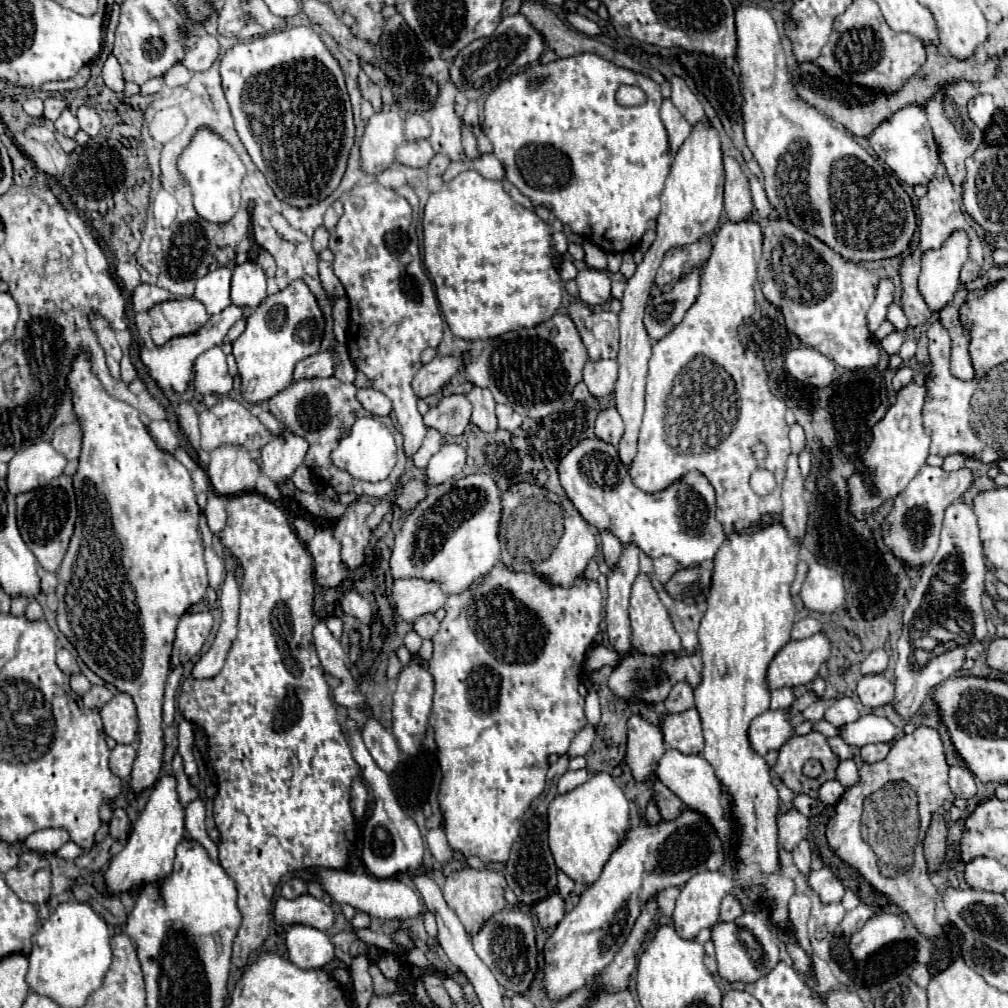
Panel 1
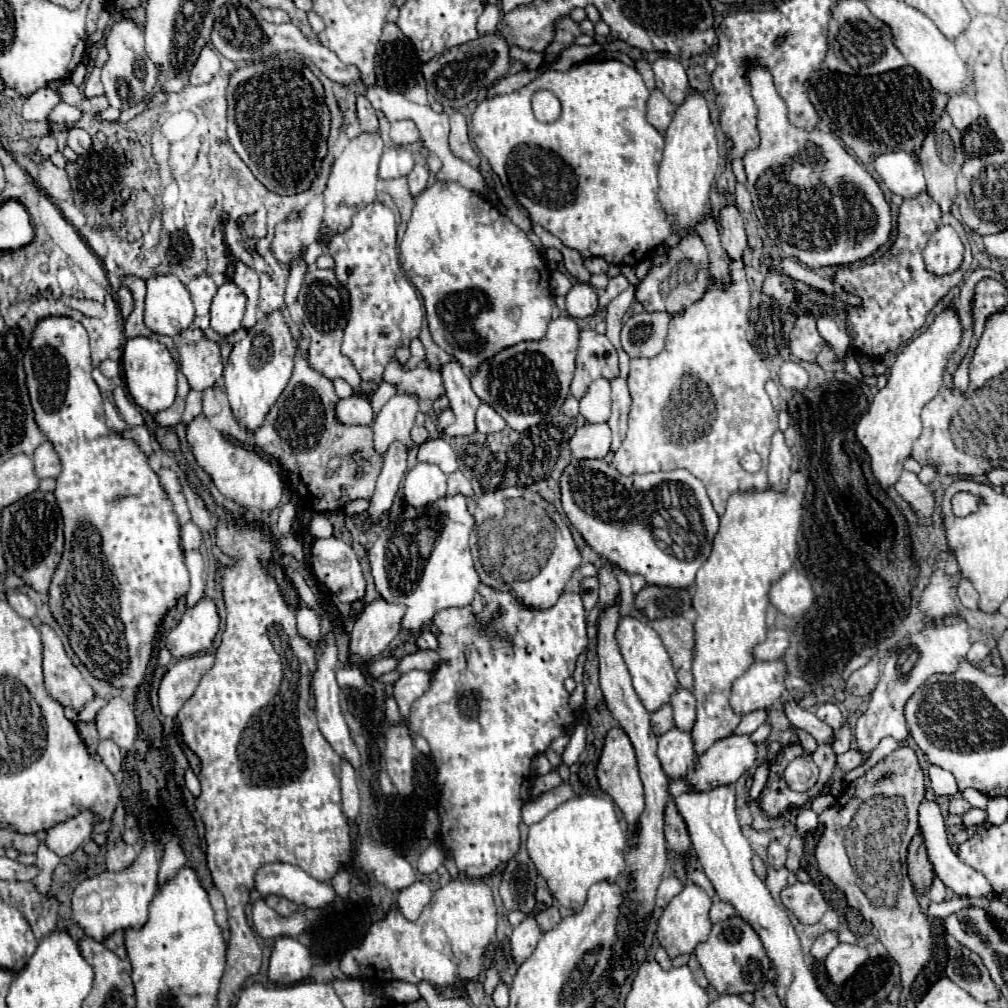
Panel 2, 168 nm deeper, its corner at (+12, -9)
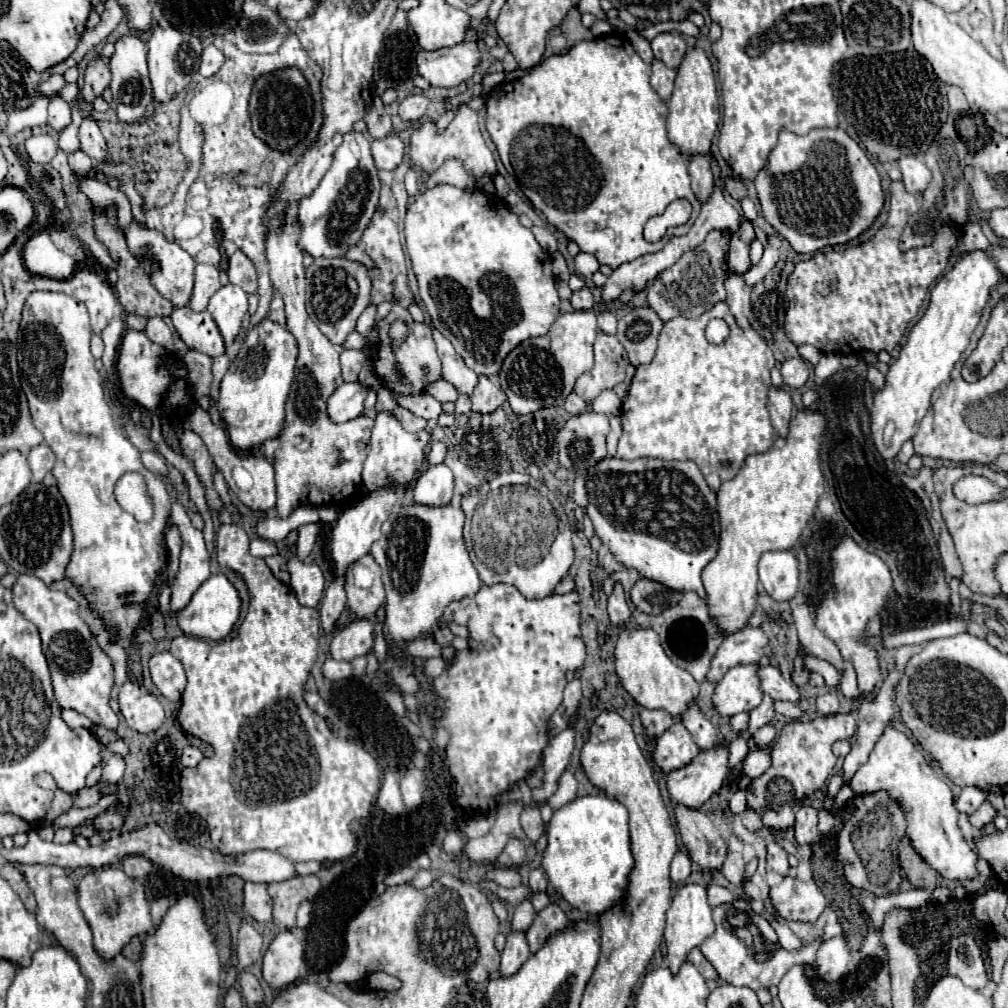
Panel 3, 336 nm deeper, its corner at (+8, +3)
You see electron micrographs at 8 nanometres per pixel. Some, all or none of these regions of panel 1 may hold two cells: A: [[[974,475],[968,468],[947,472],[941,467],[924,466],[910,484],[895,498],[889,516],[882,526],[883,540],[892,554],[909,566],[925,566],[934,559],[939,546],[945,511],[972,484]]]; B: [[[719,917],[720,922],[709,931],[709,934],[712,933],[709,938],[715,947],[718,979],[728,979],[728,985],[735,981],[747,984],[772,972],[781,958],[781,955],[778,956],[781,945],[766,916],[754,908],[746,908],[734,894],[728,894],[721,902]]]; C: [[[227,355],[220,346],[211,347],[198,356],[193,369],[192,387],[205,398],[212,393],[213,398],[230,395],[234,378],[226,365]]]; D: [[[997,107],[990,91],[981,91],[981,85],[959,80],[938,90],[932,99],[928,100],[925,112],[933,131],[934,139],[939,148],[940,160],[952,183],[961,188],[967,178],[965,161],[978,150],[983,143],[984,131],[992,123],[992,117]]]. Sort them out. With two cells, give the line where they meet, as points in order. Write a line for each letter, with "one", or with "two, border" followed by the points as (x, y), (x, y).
A: one
B: two, border (746, 908), (734, 920), (720, 922)
C: one
D: two, border (980, 90), (967, 102), (966, 110), (969, 118), (983, 132)

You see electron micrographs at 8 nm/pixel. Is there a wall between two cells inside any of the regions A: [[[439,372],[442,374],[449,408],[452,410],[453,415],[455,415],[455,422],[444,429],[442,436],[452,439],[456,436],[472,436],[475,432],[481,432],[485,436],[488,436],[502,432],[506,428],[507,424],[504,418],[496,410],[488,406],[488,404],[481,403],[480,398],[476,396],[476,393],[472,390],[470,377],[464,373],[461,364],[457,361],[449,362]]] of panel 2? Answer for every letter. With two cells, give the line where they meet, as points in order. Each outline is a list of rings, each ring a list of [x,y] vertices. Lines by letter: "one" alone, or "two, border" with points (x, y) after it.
A: two, border (481, 403), (477, 407), (474, 417), (477, 431)

